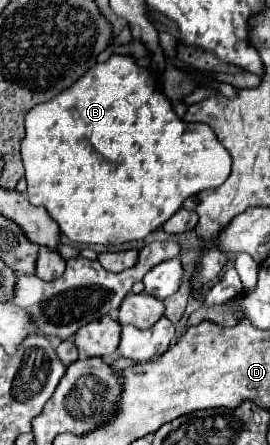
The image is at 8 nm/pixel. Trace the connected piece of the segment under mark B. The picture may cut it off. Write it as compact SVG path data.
M112 53L108 57L108 61L96 63L74 85L60 91L60 95L56 95L54 99L32 107L26 113L26 137L22 139L22 159L24 159L24 167L26 167L26 181L28 181L26 193L28 193L30 203L46 207L48 213L52 215L52 219L60 225L62 233L70 241L74 241L74 243L98 243L98 245L106 245L106 243L118 245L118 243L126 243L126 241L144 239L150 231L162 227L182 207L184 199L188 199L190 195L196 195L200 191L218 187L230 175L230 155L220 145L214 131L206 123L188 123L188 121L180 119L172 109L172 101L162 91L158 75L150 73L148 67L146 69L138 67L136 57L120 55L120 53Z

